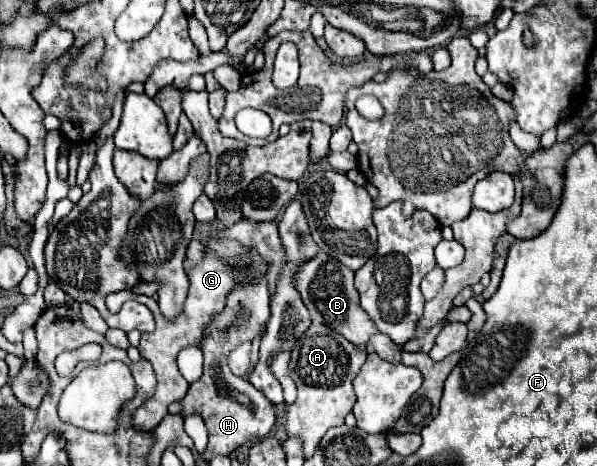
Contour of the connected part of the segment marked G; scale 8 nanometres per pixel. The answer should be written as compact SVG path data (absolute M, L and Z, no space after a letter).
M246 246L246 260L248 264L244 266L230 266L226 264L224 258L220 258L216 252L208 252L196 266L192 266L188 270L188 282L190 282L190 290L188 290L188 298L184 302L184 310L180 312L180 316L176 320L168 320L164 318L164 314L158 310L158 302L154 302L152 298L148 296L138 296L138 294L132 294L128 290L122 290L122 292L116 292L116 294L110 294L110 298L106 298L106 306L112 313L118 313L122 307L122 302L126 300L138 300L142 304L146 304L154 318L156 318L156 330L152 334L142 334L142 340L140 340L140 354L152 364L154 372L156 372L156 378L158 378L158 386L156 386L156 392L152 398L144 400L142 406L132 414L132 422L134 422L134 428L138 432L152 432L160 420L168 414L168 406L180 398L186 396L188 392L188 382L184 380L184 376L178 372L178 366L176 366L176 356L180 350L188 348L188 346L200 346L202 340L204 340L204 330L208 324L212 324L220 312L224 310L226 306L226 296L242 286L246 280L258 280L262 276L268 274L268 268L270 264L266 262L264 256L258 254L258 250L254 246Z

